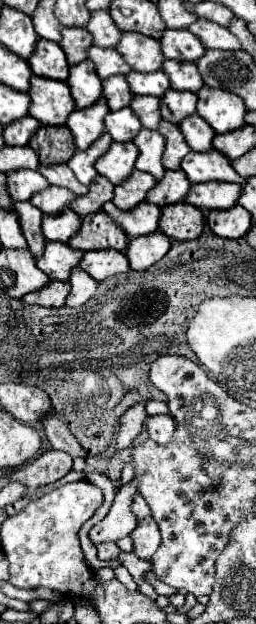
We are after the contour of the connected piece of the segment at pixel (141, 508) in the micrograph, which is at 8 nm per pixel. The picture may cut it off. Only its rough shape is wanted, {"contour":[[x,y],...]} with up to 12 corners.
{"contour":[[135,493],[131,509],[137,519],[151,515],[145,499]]}

